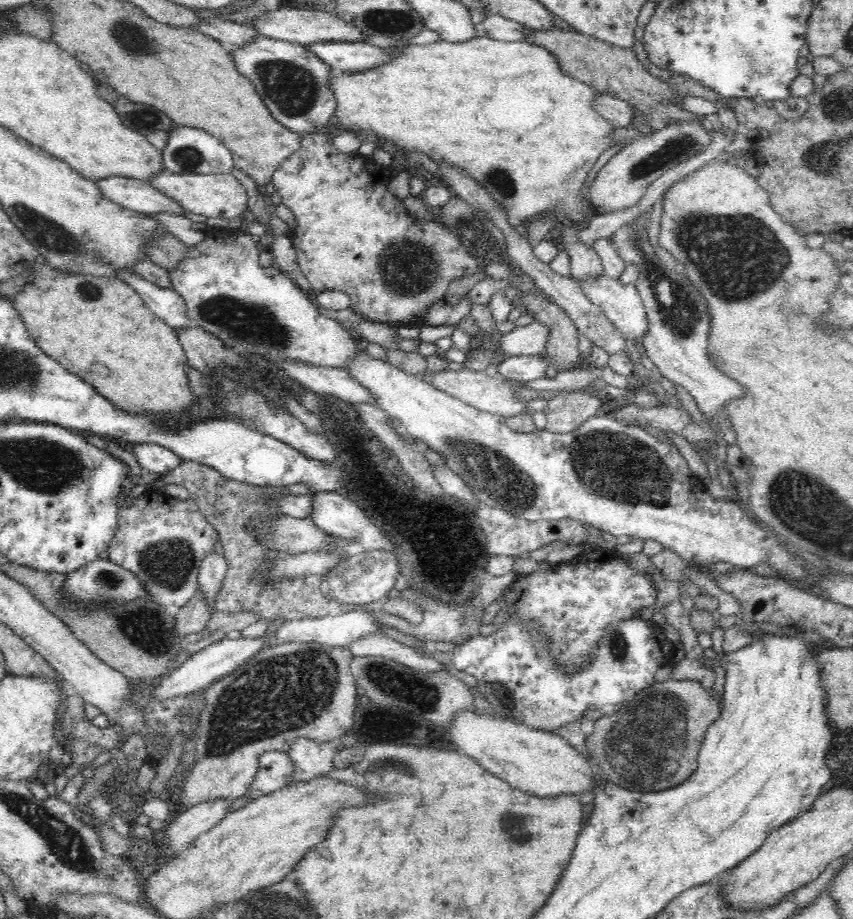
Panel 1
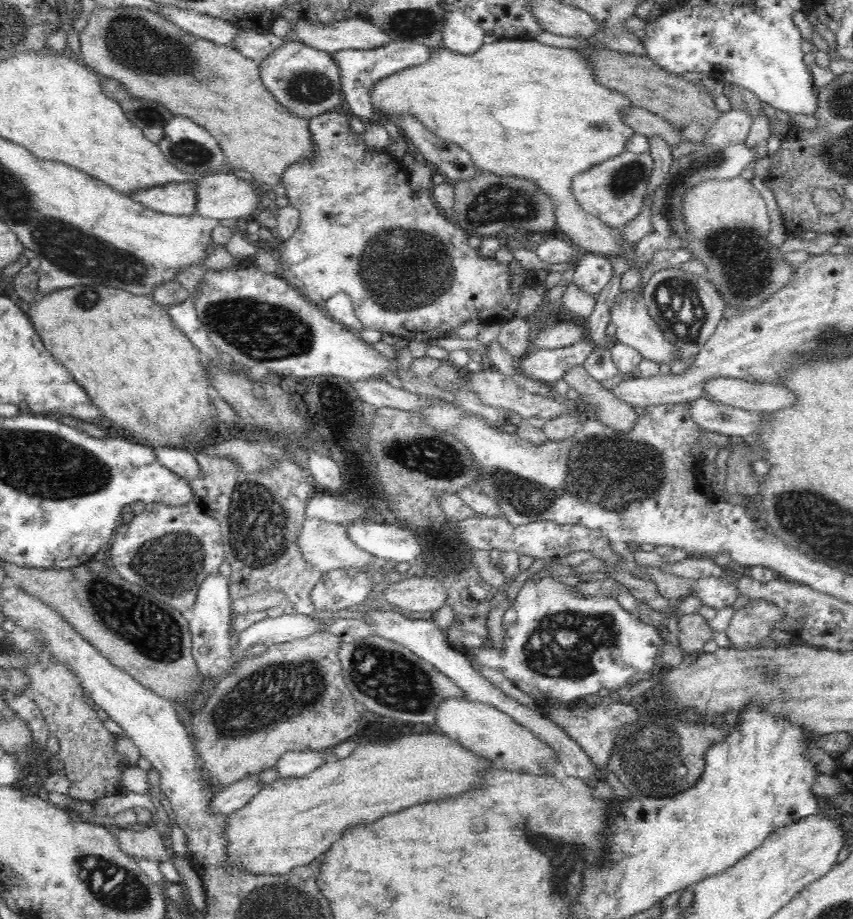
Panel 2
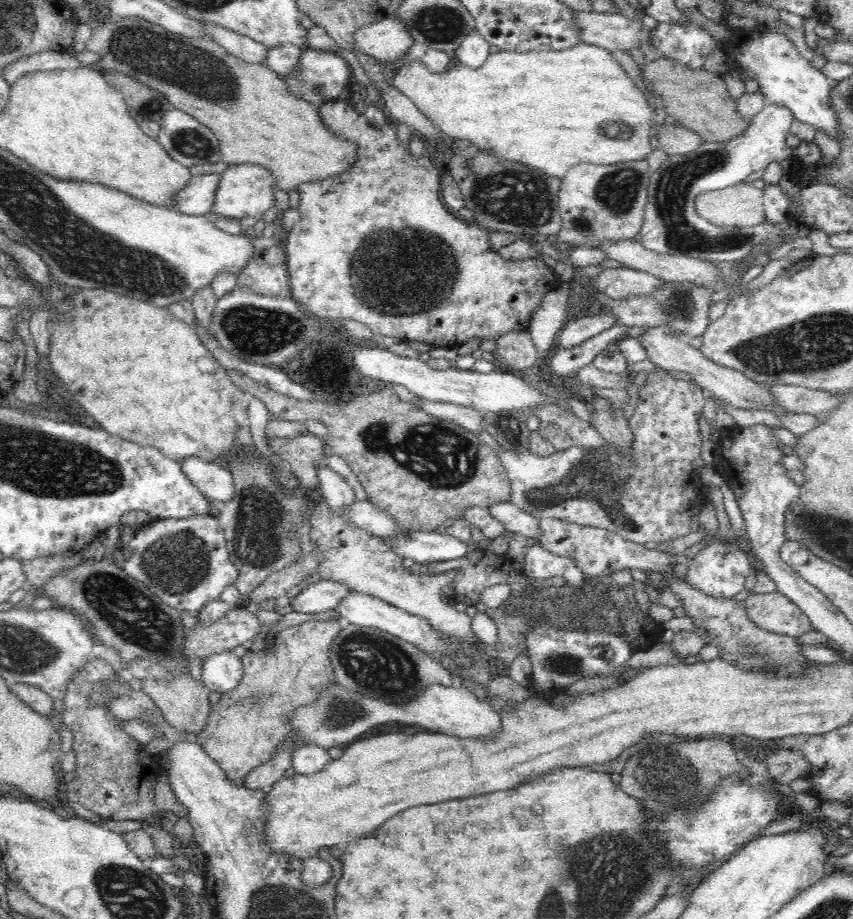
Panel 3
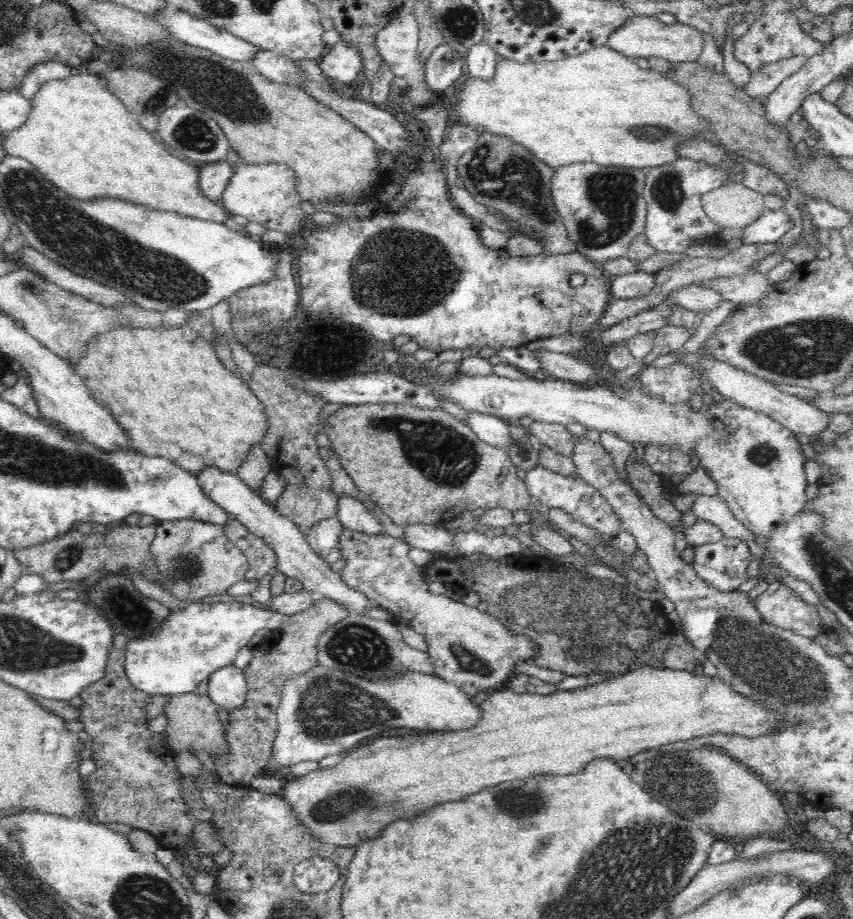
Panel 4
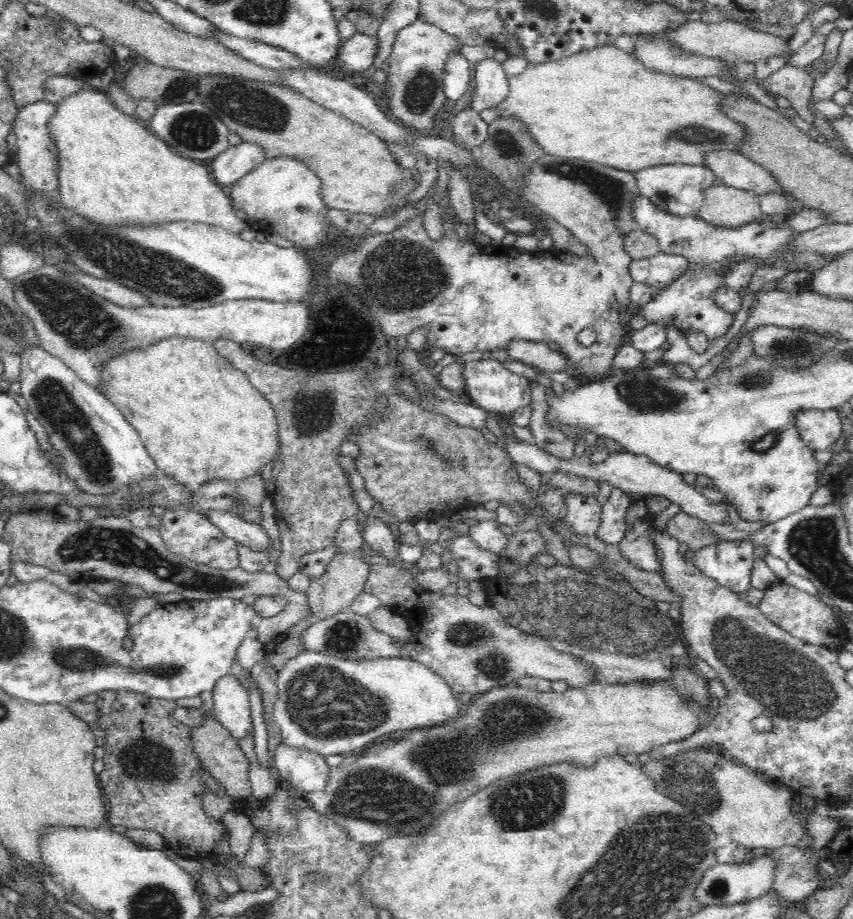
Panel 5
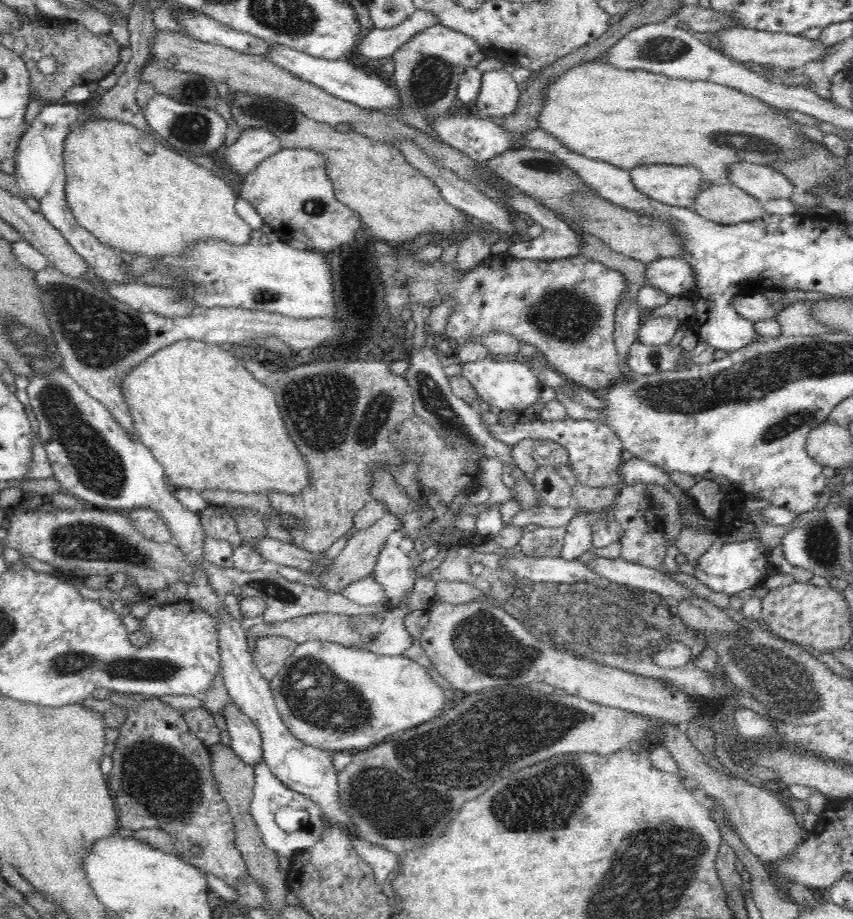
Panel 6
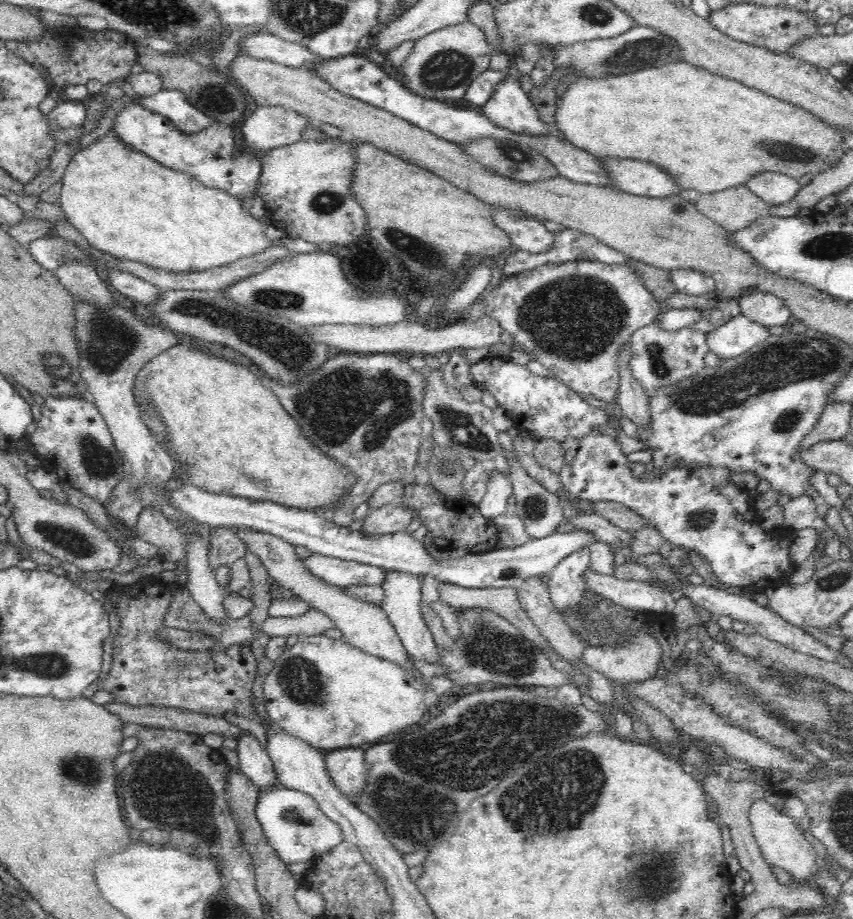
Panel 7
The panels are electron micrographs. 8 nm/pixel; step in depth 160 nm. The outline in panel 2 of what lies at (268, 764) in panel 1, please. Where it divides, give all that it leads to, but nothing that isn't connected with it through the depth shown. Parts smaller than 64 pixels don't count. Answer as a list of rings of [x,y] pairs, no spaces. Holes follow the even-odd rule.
[[[332,747],[313,751],[288,751],[282,755],[282,758],[276,762],[276,766],[273,768],[277,770],[279,778],[300,778],[310,774],[310,772],[314,772],[314,770],[318,770],[323,764],[326,764],[326,761],[334,757],[335,754],[334,751],[332,751]]]

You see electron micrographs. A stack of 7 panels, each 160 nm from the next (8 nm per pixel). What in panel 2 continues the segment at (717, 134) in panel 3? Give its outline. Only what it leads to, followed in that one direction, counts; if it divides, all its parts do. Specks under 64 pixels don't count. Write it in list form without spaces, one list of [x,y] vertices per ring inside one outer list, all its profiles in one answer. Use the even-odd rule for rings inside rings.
[[[588,46],[588,48],[578,49],[584,55],[588,55],[590,63],[596,69],[596,79],[600,83],[628,95],[632,99],[633,106],[646,108],[666,121],[670,121],[674,127],[682,131],[685,140],[693,142],[696,146],[704,145],[708,130],[724,114],[716,106],[716,98],[706,90],[704,84],[688,82],[682,76],[668,72],[646,56],[632,56],[608,47],[600,49]]]

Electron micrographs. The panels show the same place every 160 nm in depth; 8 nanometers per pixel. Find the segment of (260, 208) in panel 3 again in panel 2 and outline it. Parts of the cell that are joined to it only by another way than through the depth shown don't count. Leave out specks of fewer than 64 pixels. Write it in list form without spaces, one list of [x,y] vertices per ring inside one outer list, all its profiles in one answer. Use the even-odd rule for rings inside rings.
[[[237,172],[204,176],[198,183],[198,206],[200,216],[237,219],[250,223],[256,210],[260,210],[258,185],[239,178]]]

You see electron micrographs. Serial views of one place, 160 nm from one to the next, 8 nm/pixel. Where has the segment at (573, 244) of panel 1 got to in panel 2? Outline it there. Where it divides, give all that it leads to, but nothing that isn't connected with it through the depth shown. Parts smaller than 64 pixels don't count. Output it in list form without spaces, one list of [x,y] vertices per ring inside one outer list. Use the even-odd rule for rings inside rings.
[[[584,252],[578,256],[574,271],[569,276],[582,292],[596,297],[606,288],[606,284],[612,282],[614,274],[614,264],[610,260]]]

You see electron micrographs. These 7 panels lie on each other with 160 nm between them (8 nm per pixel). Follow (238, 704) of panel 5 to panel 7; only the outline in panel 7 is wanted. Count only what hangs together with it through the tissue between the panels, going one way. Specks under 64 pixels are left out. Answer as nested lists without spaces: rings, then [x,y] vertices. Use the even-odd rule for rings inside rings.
[[[251,733],[238,738],[239,768],[259,788],[261,794],[280,786],[274,763],[255,736]]]

